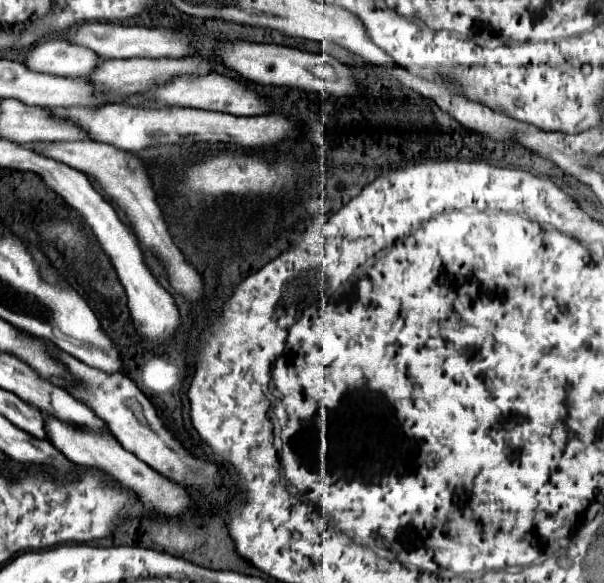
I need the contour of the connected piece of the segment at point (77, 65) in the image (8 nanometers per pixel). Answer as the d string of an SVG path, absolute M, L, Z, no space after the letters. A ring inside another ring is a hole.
M44 40L30 48L24 64L36 72L56 76L88 76L98 68L100 58L90 48L80 48L66 40Z

